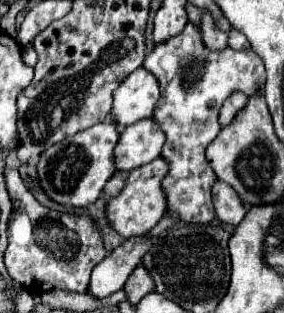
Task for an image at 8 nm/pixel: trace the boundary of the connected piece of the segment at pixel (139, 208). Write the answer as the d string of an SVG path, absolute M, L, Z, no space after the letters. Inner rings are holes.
M159 156L153 162L131 170L121 194L107 202L107 218L123 238L149 232L165 216L167 202L165 202L165 190L161 190L161 178L165 178L165 174L169 174L169 164L165 164L163 158Z

